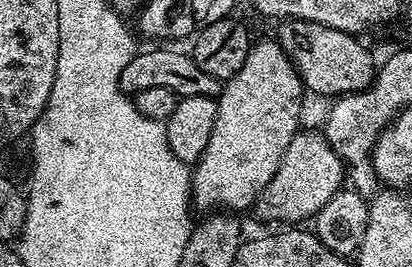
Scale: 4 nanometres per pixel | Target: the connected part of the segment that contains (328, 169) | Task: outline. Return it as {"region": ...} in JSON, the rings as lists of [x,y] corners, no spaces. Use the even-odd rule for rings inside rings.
{"region":[[[299,130],[292,137],[272,181],[258,195],[254,206],[255,218],[264,223],[312,219],[343,188],[345,179],[345,164],[334,152],[325,134],[321,130]]]}

